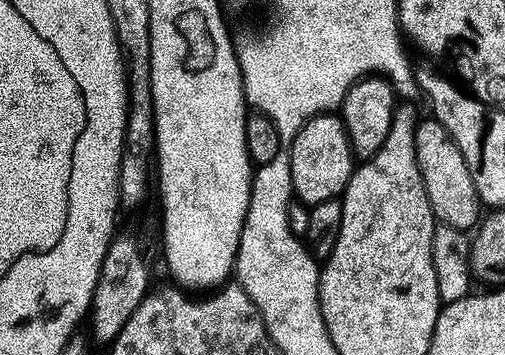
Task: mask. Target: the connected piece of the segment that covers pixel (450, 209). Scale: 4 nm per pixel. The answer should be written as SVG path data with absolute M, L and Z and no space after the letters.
M428 118L425 124L424 121L417 123L416 157L437 221L454 226L454 230L471 233L482 220L480 195L476 193L474 178L470 178L470 166L466 166L466 158L462 158L462 150L458 150L458 142L450 138L450 130L435 118Z

